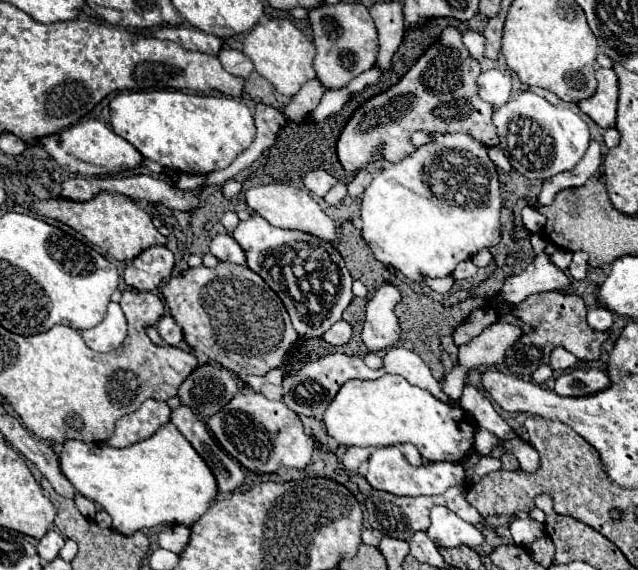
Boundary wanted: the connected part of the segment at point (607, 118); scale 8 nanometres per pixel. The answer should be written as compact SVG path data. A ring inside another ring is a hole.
M597 69L597 91L589 97L577 103L581 113L589 115L599 127L611 129L615 127L615 111L617 111L617 77L613 69Z

